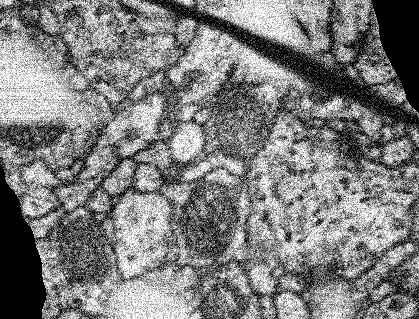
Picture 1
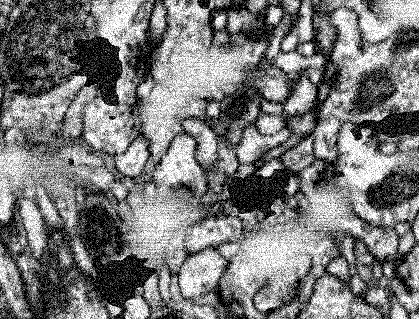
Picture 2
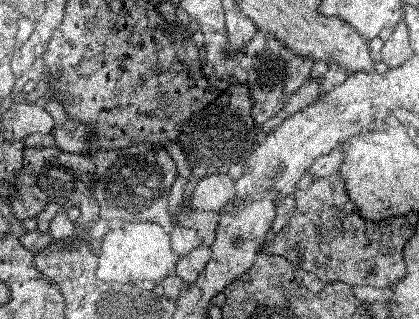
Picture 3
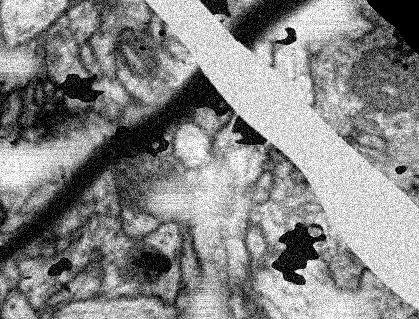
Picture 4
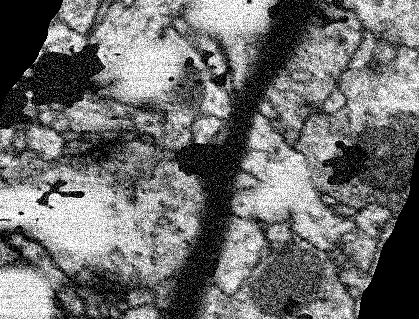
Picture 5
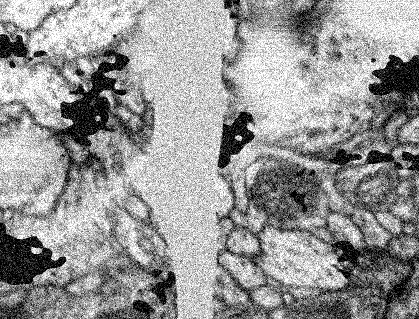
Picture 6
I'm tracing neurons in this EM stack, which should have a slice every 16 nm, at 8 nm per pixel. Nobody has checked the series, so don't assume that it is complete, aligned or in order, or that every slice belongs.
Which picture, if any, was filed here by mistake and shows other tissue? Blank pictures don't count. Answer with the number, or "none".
2

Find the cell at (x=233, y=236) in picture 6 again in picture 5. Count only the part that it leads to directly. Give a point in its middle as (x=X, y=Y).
(x=242, y=203)

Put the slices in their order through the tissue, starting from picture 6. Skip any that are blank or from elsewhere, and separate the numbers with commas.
6, 1, 3, 4, 5

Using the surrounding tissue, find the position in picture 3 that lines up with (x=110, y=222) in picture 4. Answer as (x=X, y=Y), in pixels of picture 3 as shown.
(x=216, y=82)

